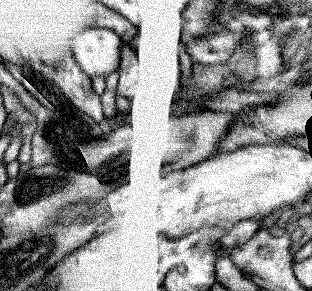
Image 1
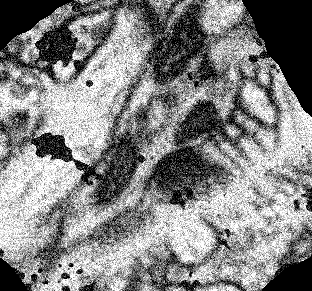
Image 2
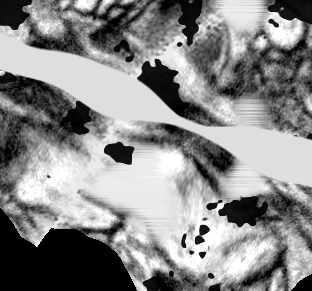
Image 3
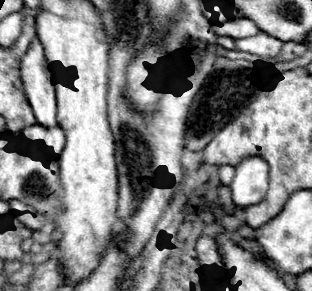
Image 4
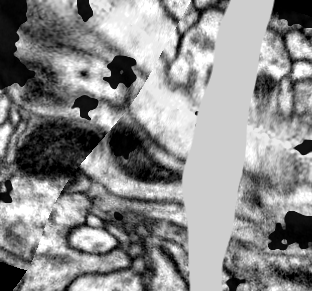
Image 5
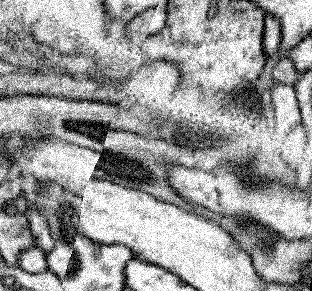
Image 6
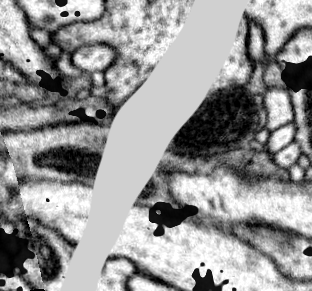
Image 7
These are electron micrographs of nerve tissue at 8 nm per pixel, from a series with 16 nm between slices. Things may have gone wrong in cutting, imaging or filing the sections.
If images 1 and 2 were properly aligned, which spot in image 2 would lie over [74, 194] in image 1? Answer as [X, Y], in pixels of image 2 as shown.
[166, 132]

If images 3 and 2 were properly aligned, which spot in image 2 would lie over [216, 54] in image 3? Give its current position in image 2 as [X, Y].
[159, 188]

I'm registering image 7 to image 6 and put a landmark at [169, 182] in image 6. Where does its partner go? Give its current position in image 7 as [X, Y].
[173, 193]

